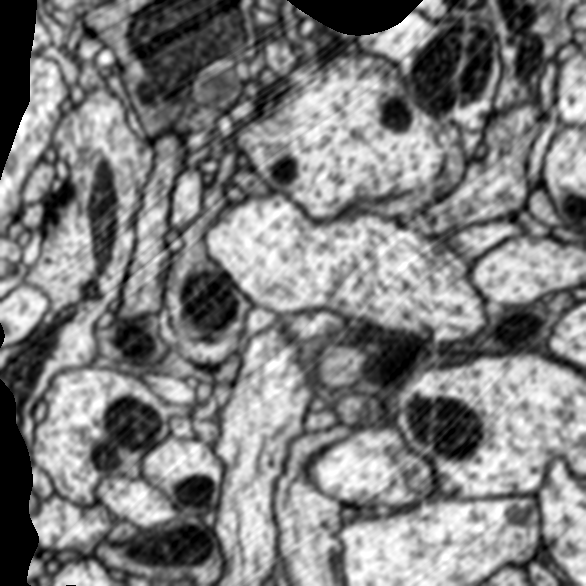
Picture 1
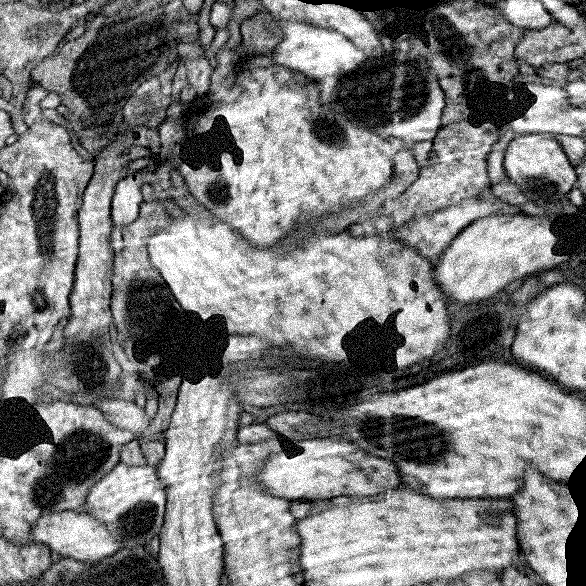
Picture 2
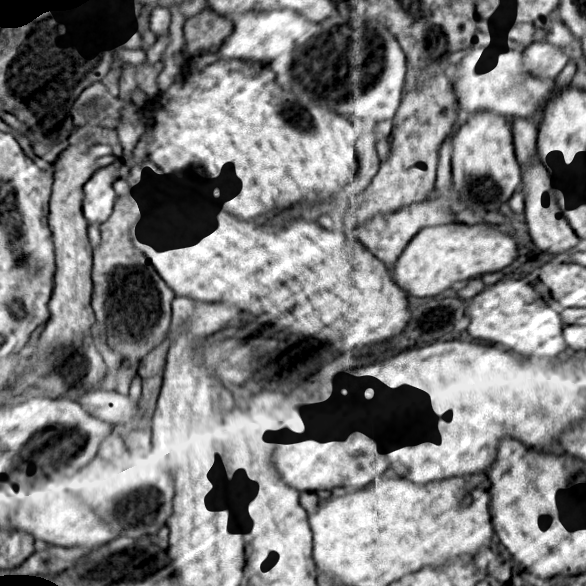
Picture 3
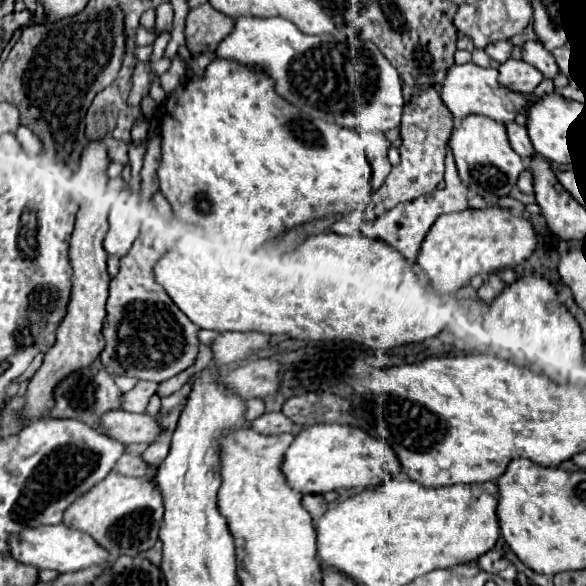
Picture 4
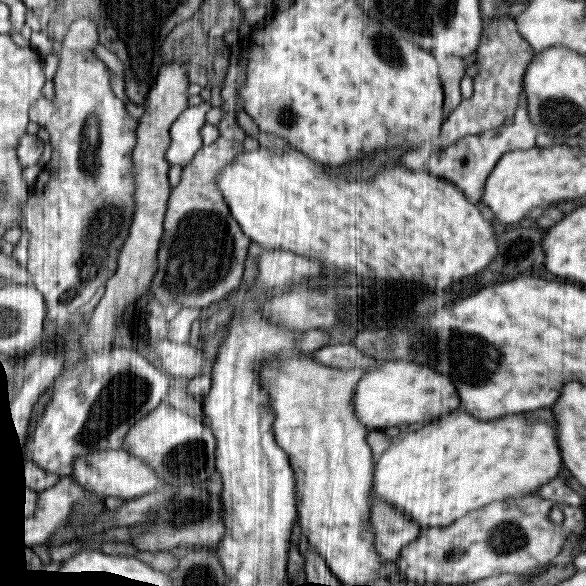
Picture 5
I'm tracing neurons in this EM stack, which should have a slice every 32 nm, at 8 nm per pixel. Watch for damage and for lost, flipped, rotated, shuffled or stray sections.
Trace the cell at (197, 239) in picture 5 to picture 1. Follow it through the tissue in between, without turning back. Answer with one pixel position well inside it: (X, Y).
(201, 301)

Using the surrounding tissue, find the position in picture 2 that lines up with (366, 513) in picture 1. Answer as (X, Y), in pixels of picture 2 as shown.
(322, 504)

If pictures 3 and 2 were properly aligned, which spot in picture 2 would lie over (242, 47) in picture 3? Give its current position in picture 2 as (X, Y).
(292, 58)

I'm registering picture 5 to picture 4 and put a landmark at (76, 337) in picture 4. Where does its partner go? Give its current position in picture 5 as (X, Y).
(134, 262)

